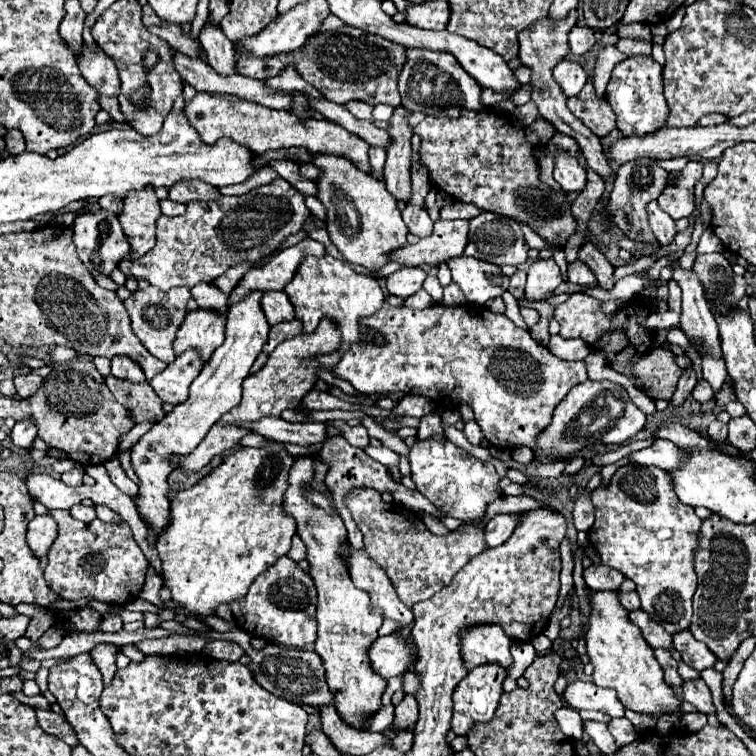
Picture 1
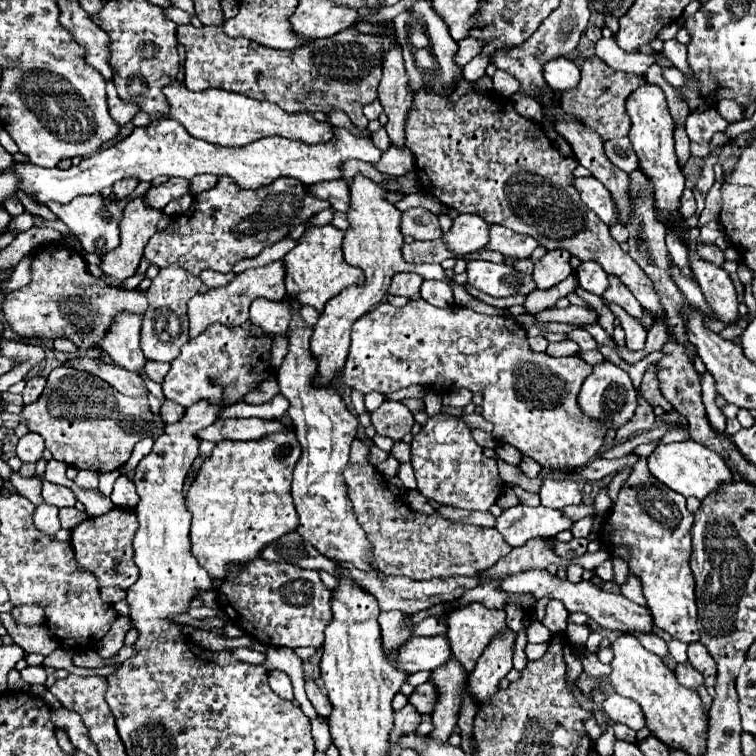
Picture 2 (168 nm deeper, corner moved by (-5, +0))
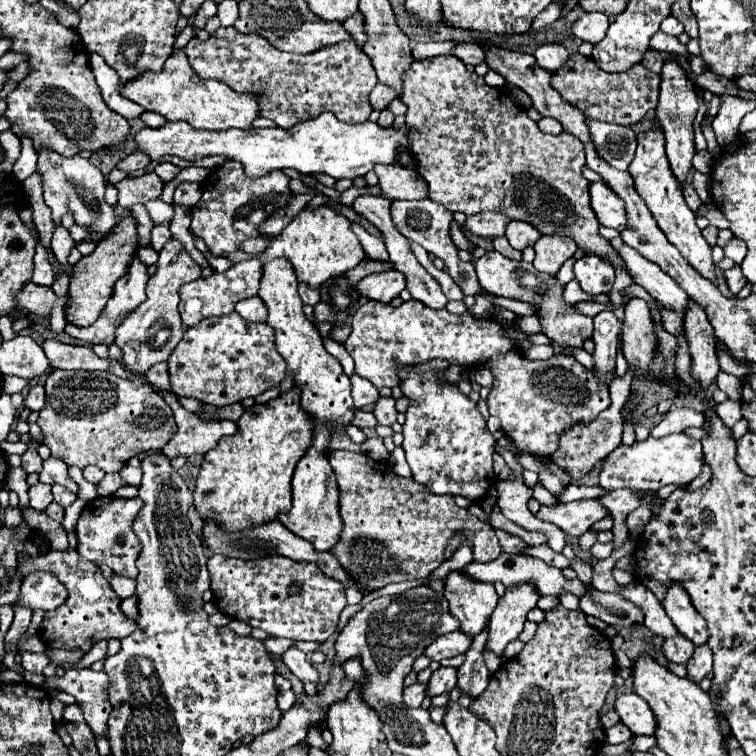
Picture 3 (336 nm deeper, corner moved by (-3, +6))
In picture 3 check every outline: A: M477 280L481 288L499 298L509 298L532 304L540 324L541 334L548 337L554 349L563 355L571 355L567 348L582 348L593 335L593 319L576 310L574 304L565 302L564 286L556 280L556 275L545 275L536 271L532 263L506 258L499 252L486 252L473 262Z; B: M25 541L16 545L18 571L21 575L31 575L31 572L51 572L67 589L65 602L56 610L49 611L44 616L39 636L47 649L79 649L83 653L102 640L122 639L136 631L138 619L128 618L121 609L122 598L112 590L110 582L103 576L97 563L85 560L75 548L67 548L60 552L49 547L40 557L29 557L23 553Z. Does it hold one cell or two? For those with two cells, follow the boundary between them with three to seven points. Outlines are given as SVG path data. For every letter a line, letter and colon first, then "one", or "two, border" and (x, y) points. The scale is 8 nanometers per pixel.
A: one
B: one

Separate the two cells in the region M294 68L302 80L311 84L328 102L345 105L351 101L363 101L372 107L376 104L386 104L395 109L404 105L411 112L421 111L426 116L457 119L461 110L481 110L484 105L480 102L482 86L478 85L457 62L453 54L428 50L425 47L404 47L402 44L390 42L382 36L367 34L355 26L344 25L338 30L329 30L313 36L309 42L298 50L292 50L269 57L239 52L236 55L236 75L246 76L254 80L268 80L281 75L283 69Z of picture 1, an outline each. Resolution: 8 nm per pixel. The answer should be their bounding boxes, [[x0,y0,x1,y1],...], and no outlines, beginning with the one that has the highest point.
[[235,25,406,109],[397,47,484,119]]

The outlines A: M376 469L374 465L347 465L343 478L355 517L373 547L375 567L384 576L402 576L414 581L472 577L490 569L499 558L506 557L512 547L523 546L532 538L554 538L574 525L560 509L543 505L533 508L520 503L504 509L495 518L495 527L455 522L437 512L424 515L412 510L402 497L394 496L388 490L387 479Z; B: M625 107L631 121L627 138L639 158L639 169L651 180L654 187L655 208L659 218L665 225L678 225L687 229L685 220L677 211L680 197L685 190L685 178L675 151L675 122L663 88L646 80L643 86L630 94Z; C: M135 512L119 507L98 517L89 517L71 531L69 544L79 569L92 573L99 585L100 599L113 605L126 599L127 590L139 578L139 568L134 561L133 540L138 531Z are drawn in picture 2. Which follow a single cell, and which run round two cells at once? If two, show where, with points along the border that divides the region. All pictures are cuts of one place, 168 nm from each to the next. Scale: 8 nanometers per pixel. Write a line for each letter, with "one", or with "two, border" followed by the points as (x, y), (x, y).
A: two, border (495, 526), (495, 529), (511, 547)
B: one
C: two, border (100, 587), (103, 585), (117, 585), (126, 591)

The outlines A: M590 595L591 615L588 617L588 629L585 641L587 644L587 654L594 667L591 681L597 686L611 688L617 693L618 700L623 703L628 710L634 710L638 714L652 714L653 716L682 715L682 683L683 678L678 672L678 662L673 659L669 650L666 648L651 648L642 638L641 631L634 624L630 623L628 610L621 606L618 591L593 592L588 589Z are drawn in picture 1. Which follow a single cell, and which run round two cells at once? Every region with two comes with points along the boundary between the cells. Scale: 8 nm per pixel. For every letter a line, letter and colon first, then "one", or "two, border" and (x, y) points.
A: two, border (654, 649), (652, 651), (653, 656), (662, 669), (664, 681), (681, 697)

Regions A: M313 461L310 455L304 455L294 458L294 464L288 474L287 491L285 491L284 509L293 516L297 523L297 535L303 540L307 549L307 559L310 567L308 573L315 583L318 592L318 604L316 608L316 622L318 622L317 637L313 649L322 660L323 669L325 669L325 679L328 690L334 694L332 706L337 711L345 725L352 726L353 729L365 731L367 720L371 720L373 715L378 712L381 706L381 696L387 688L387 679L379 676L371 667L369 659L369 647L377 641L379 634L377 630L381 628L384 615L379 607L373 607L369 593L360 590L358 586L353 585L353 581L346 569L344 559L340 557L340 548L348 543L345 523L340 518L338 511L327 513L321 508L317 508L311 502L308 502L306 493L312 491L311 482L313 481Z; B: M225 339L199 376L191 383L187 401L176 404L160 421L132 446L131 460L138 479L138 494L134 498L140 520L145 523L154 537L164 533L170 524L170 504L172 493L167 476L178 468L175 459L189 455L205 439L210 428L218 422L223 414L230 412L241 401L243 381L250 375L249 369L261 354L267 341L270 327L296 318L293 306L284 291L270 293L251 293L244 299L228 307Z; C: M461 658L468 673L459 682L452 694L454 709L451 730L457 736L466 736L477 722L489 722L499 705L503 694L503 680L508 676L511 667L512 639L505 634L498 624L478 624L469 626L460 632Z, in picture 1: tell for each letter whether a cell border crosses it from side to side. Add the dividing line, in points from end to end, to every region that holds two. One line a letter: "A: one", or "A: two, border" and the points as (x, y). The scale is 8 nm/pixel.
A: one
B: two, border (262, 293), (259, 304), (265, 321), (270, 326)
C: two, border (507, 669), (498, 662), (491, 662), (476, 665), (468, 671)

